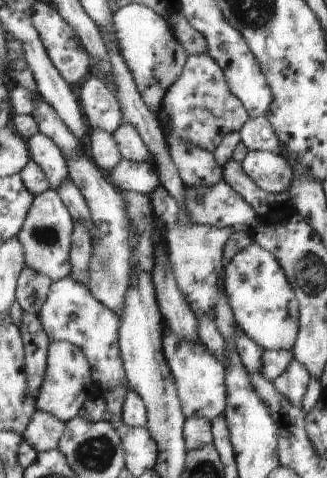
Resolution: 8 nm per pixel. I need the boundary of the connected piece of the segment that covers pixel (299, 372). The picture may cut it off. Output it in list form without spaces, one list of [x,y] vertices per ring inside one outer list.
[[[291,359],[284,373],[277,376],[272,383],[281,396],[284,396],[289,402],[301,406],[311,377],[297,359]]]

